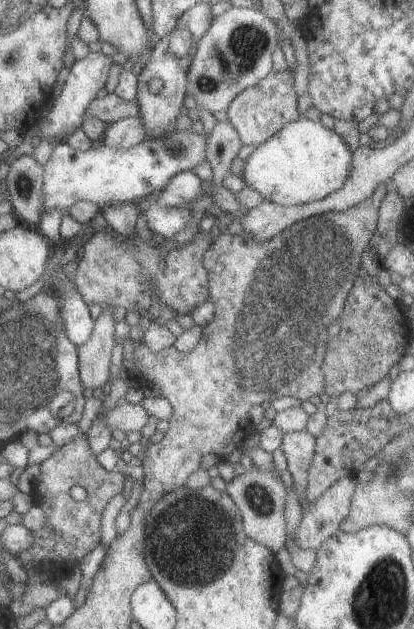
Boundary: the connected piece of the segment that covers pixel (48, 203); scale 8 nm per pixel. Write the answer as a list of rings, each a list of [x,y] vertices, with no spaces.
[[[172,128],[163,137],[144,138],[125,149],[112,148],[96,141],[85,151],[74,150],[65,142],[56,143],[43,164],[41,214],[57,208],[66,214],[67,208],[79,200],[97,204],[100,209],[112,204],[135,204],[146,195],[155,195],[169,178],[205,160],[206,137],[190,128]]]

